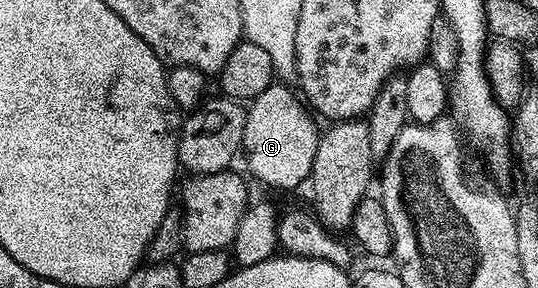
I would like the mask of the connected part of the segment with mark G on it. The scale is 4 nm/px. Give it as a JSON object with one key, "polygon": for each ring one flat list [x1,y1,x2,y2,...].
{"polygon":[[274,83,269,85,262,95,250,102,246,110,244,123,244,143,242,150,247,155,250,171,263,183,277,189,293,189,310,178,313,159,317,151,320,128,317,129,316,118,310,113,308,106,285,85]]}

